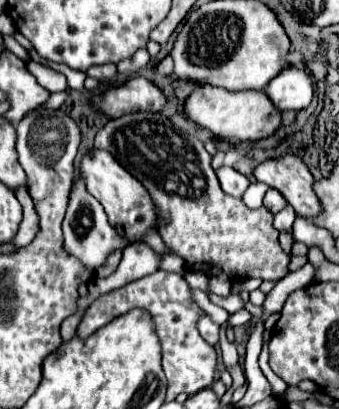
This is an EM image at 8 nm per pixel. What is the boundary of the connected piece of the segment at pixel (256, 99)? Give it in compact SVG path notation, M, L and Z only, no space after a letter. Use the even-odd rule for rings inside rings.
M199 84L191 94L189 98L185 100L185 112L187 116L197 122L199 126L211 130L215 136L219 138L235 138L235 140L249 140L249 142L255 142L255 140L261 140L261 138L269 138L273 136L279 126L281 126L281 110L277 110L271 102L269 102L269 96L263 92L263 90L239 90L239 92L229 92L225 88L215 88L215 86L209 86L209 84Z

